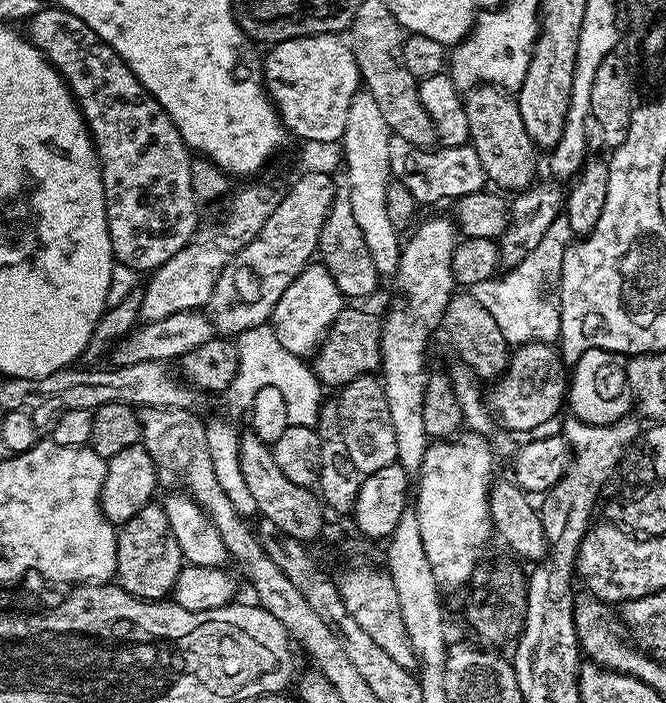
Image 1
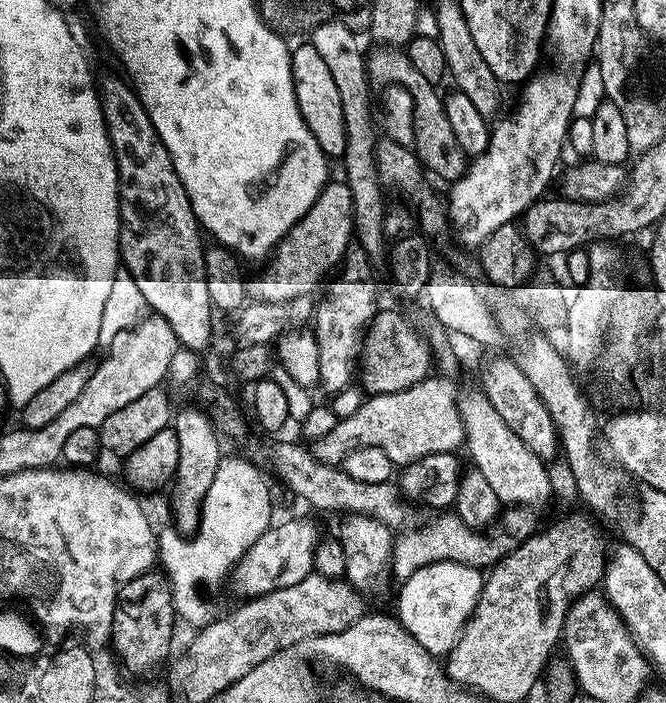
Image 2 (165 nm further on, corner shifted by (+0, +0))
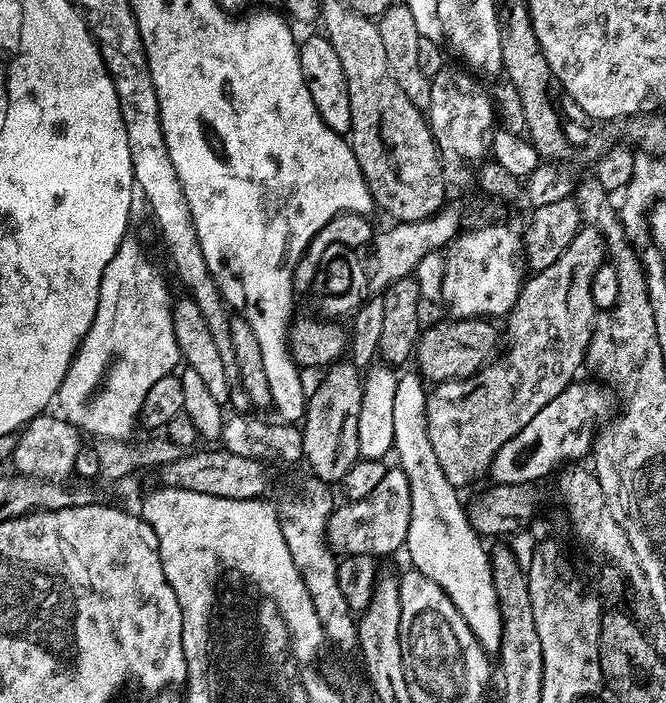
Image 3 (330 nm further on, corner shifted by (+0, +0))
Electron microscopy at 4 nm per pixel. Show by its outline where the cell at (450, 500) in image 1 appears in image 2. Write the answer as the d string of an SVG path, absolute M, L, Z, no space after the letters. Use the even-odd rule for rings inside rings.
M438 562L422 566L400 587L400 601L394 609L401 626L431 656L447 657L458 642L460 631L476 609L480 591L484 588L485 573L479 568L471 568L458 562Z

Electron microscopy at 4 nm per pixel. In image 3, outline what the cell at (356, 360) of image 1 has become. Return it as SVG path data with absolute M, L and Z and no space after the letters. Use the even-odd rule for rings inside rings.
M452 318L449 324L436 324L421 331L414 347L414 364L421 377L428 382L464 380L481 372L485 364L497 359L502 348L502 332L495 328L488 318L462 320ZM500 348L500 349L499 349ZM497 351L497 352L496 352ZM432 380L432 381L431 381Z

